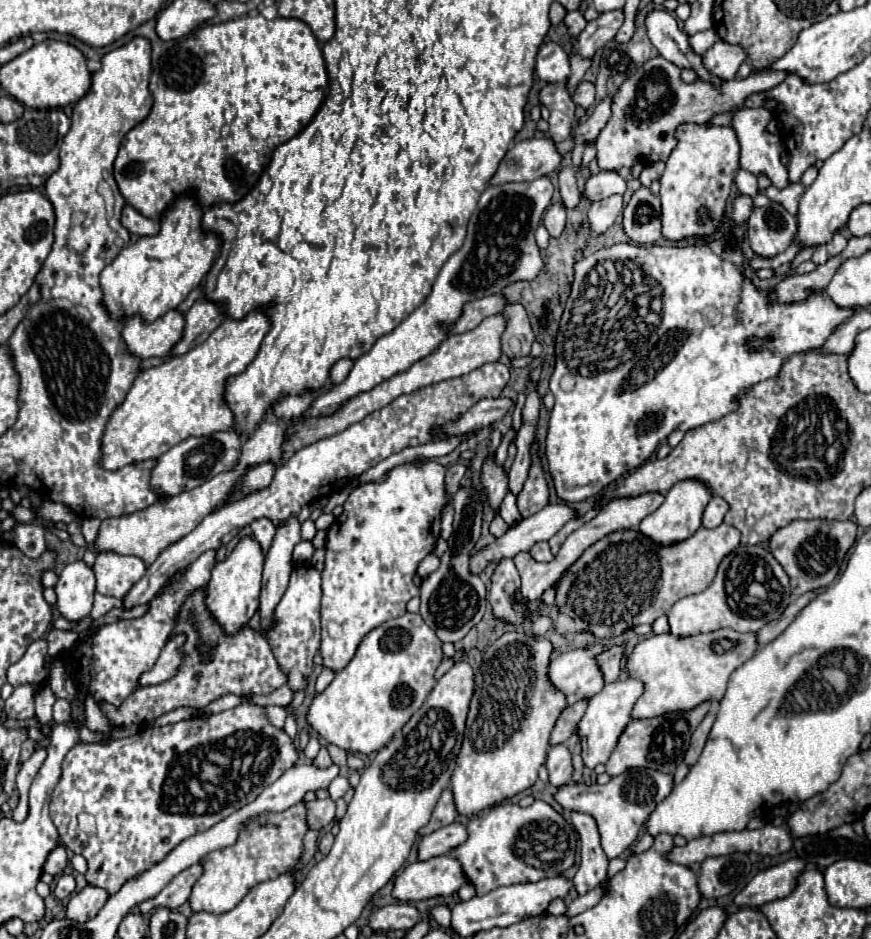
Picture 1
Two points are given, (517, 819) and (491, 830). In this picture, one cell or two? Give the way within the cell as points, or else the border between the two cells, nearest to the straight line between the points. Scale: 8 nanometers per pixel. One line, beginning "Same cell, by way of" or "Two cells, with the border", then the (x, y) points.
Same cell, by way of (506, 832)

